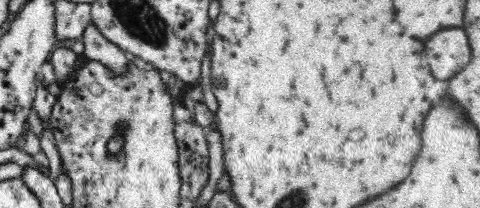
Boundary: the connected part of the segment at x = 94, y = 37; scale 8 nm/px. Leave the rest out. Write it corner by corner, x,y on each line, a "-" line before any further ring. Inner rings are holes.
93,22
88,25
81,38
85,49
83,55
92,61
101,62
116,74
124,74
131,57
119,46
102,37
102,33
94,27

